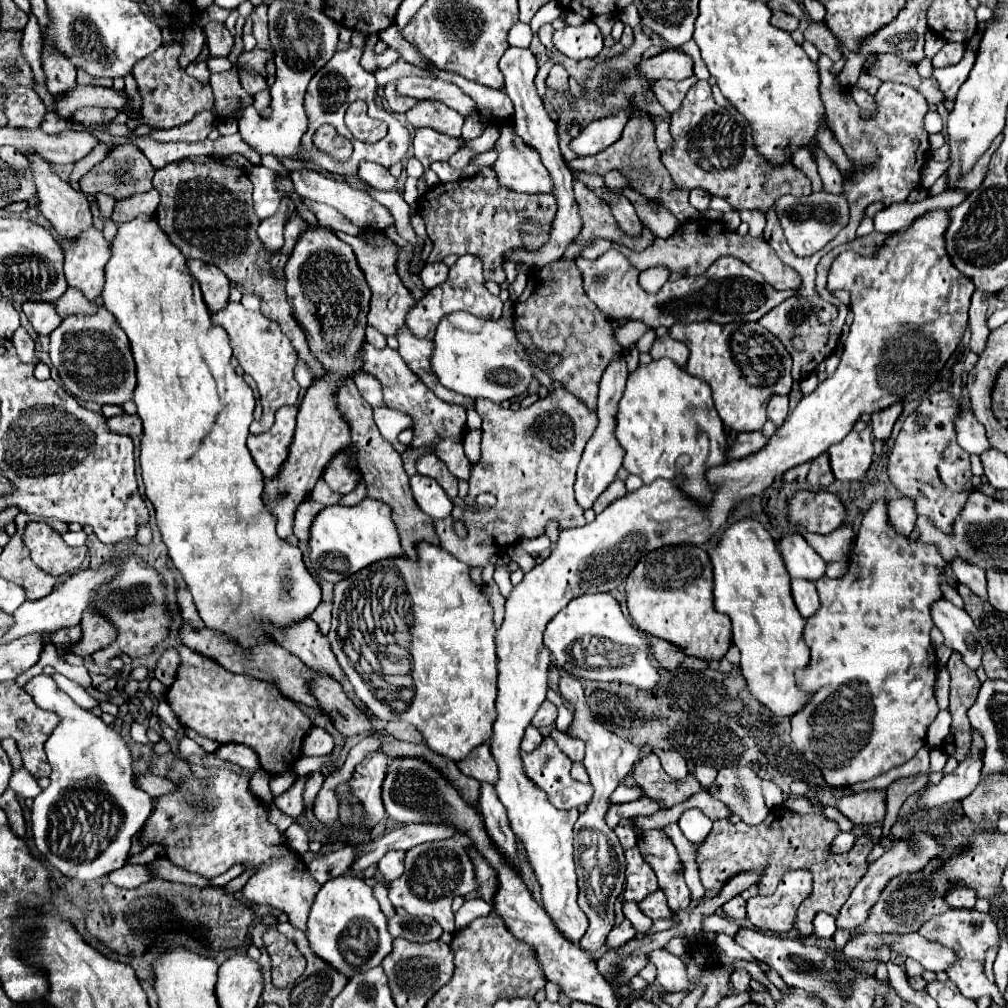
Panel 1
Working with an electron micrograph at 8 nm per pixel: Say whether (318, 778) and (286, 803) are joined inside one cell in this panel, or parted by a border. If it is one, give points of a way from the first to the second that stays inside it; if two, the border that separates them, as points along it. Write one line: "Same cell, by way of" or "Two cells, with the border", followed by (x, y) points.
Two cells, with the border (305, 810), (304, 802), (303, 800), (301, 800), (301, 798), (305, 789), (306, 781), (308, 780), (308, 776)

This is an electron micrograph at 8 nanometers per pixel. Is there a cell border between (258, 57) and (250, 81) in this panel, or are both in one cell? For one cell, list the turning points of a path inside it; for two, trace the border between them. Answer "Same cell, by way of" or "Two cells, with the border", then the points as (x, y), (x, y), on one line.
Two cells, with the border (239, 70), (241, 68), (244, 68), (245, 70), (259, 73), (261, 76), (266, 75)

